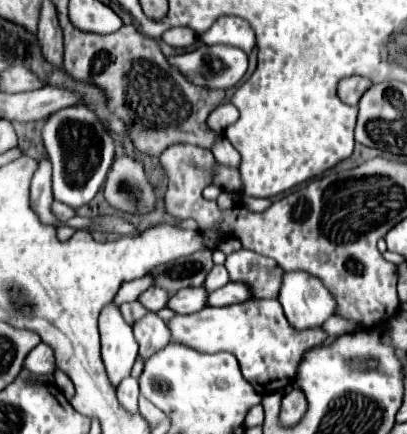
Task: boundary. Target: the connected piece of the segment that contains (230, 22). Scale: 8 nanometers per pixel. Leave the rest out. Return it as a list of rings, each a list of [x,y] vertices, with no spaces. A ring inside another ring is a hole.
[[[221,17],[217,19],[209,31],[201,35],[201,41],[205,45],[233,45],[243,49],[245,53],[251,53],[251,49],[257,45],[255,33],[251,25],[241,17]]]

